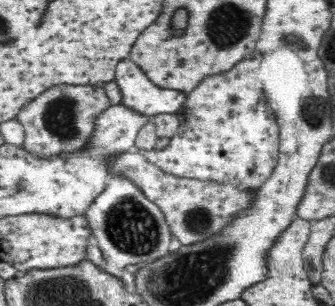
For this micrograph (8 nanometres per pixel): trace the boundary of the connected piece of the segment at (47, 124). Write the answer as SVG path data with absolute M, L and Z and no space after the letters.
M103 83L95 86L55 85L22 106L16 116L24 128L21 147L41 158L81 150L92 133L95 117L110 106L102 86Z

